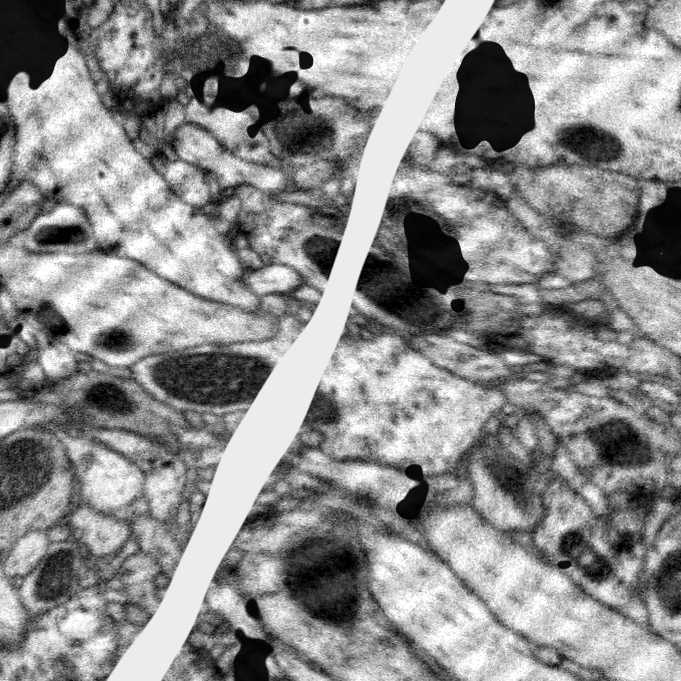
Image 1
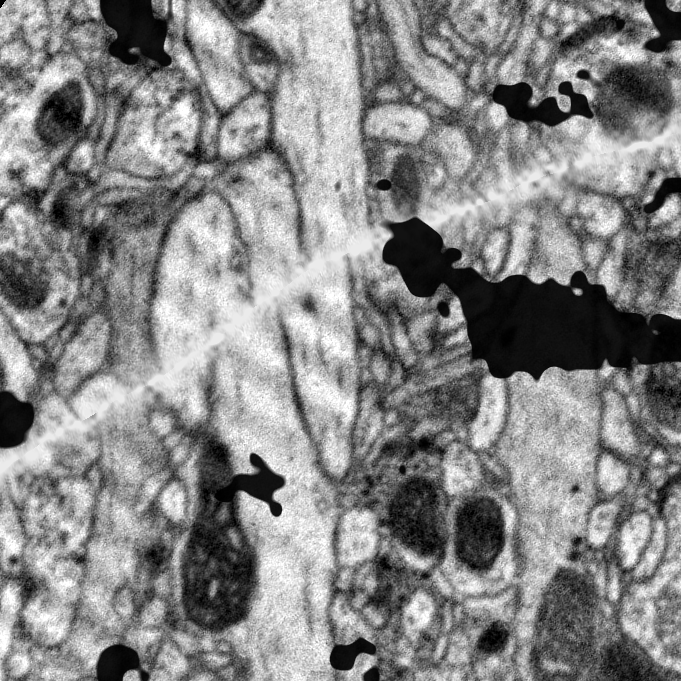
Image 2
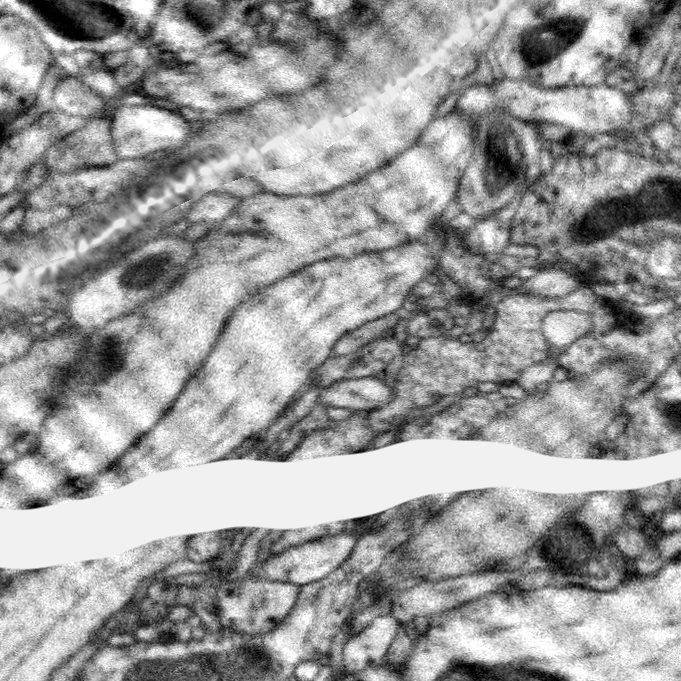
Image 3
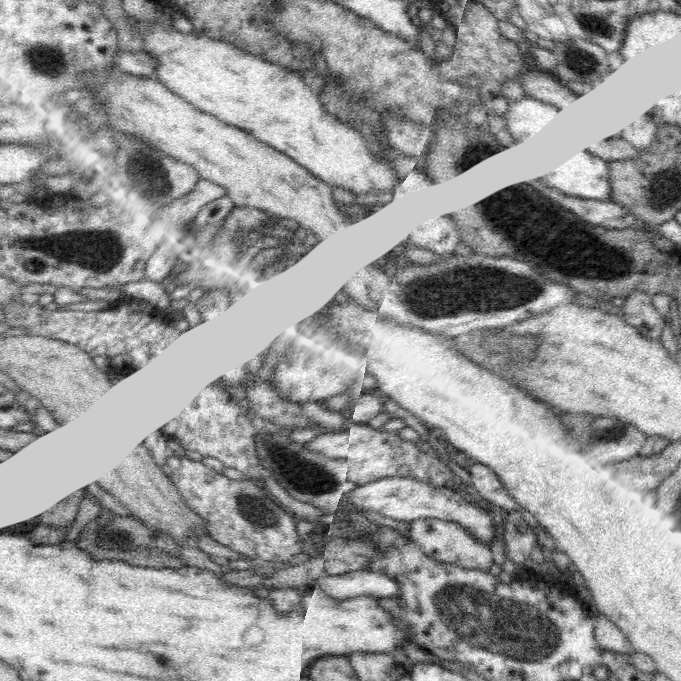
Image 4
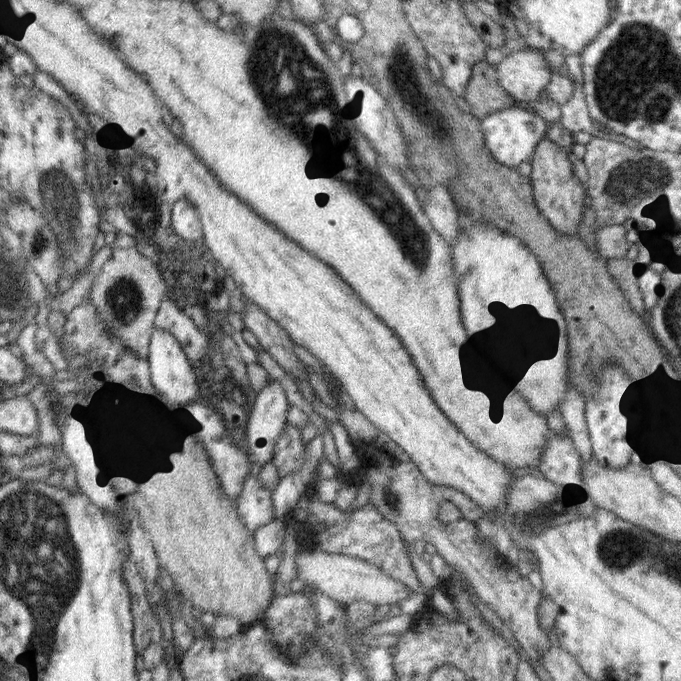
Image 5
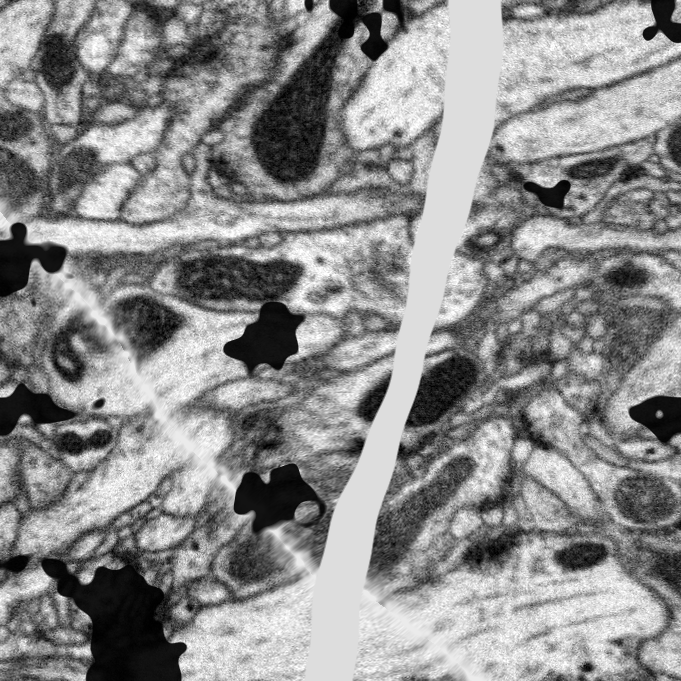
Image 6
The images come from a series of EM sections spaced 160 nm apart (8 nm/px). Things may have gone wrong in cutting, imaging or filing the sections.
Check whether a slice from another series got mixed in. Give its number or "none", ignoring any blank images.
none

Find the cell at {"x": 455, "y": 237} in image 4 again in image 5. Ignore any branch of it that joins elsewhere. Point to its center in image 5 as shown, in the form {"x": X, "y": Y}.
{"x": 441, "y": 211}

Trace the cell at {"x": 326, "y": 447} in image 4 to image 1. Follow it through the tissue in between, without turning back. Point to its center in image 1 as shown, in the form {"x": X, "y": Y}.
{"x": 281, "y": 278}

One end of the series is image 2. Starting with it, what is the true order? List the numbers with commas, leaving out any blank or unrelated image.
2, 5, 3, 4, 1, 6

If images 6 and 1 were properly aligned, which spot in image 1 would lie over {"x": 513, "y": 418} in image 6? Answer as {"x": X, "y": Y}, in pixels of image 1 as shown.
{"x": 509, "y": 284}

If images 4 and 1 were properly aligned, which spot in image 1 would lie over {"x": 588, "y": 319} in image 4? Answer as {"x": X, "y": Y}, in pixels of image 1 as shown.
{"x": 95, "y": 340}

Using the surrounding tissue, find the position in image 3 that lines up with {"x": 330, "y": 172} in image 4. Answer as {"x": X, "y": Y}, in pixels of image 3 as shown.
{"x": 312, "y": 175}

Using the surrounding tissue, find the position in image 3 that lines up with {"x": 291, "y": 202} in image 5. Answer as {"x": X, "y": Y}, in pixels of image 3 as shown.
{"x": 185, "y": 364}

